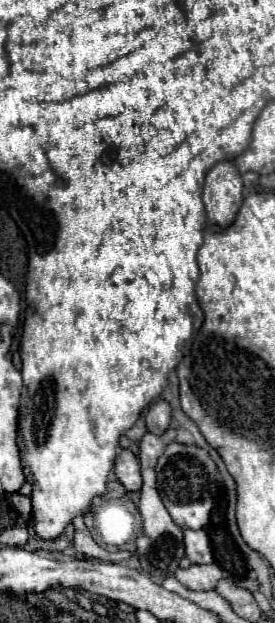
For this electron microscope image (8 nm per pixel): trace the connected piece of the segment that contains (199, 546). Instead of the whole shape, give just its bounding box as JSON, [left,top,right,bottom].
[184,529,214,563]

